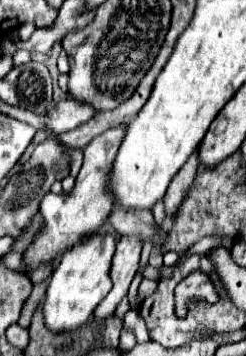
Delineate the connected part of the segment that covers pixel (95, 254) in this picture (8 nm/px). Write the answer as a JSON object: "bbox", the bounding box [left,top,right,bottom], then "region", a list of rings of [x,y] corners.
{"bbox":[43,235,115,333],"region":[[[91,235],[89,239],[85,239],[85,243],[79,243],[77,247],[73,247],[73,251],[67,251],[61,257],[61,261],[57,263],[49,279],[49,287],[43,301],[45,327],[51,333],[77,331],[81,325],[85,325],[91,319],[93,309],[111,289],[109,263],[111,263],[113,251],[115,251],[113,235]]]}

